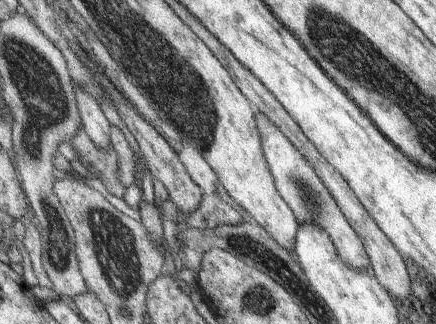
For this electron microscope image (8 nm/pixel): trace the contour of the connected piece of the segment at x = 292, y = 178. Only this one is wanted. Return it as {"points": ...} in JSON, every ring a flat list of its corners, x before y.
{"points":[[256,110,256,125,258,126,264,155,268,160,276,187,280,195,287,200,292,211,296,214,300,226,307,221,315,221,327,234,330,234,336,249,341,258,350,266,356,269,369,270,370,257,366,252,363,240,354,231,354,227,346,219,341,206,334,199,333,194,322,183,318,173,309,161,295,148,294,143,277,128,266,115]]}

